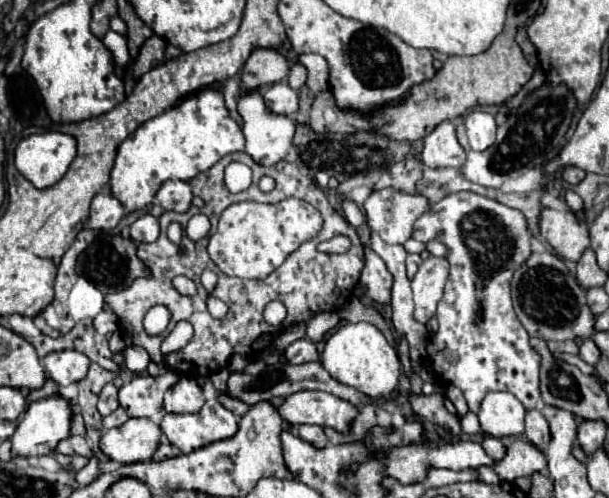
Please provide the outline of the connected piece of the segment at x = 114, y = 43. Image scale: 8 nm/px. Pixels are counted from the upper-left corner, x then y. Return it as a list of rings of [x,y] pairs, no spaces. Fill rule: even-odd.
[[[108,31],[106,37],[102,39],[102,43],[112,51],[114,55],[114,63],[116,63],[116,73],[122,75],[126,63],[130,61],[130,55],[128,55],[128,47],[126,47],[126,37],[116,33],[116,31]]]

